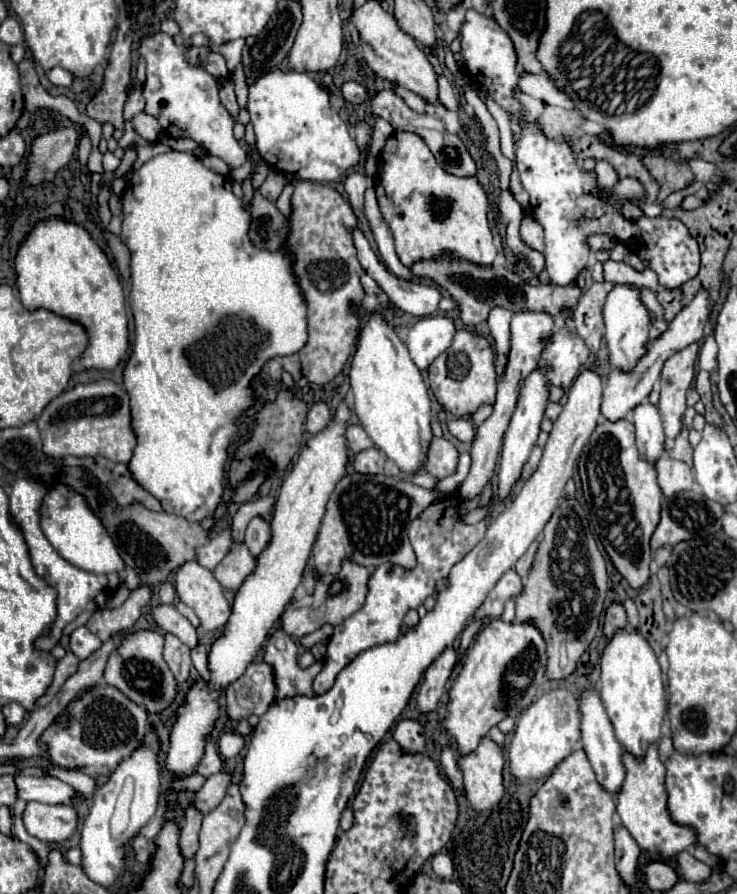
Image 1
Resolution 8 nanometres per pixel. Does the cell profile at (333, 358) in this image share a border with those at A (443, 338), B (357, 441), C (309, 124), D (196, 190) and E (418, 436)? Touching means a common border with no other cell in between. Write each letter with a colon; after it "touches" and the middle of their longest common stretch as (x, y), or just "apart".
A: apart
B: apart
C: touches (313, 181)
D: touches (302, 295)
E: touches (357, 339)

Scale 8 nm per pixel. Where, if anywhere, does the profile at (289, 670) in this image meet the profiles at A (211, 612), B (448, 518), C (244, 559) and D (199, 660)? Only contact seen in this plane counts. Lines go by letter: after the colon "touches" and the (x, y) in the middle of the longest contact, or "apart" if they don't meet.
A: apart
B: touches (315, 677)
C: apart
D: apart

